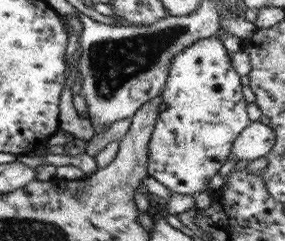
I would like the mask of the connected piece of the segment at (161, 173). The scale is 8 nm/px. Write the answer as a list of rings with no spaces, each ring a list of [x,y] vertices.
[[[220,36],[193,42],[173,54],[159,93],[166,108],[157,114],[146,153],[147,175],[170,191],[191,195],[206,190],[207,181],[229,158],[235,138],[250,124],[245,113],[246,103],[241,95],[240,76],[231,67],[230,56],[223,48]]]

